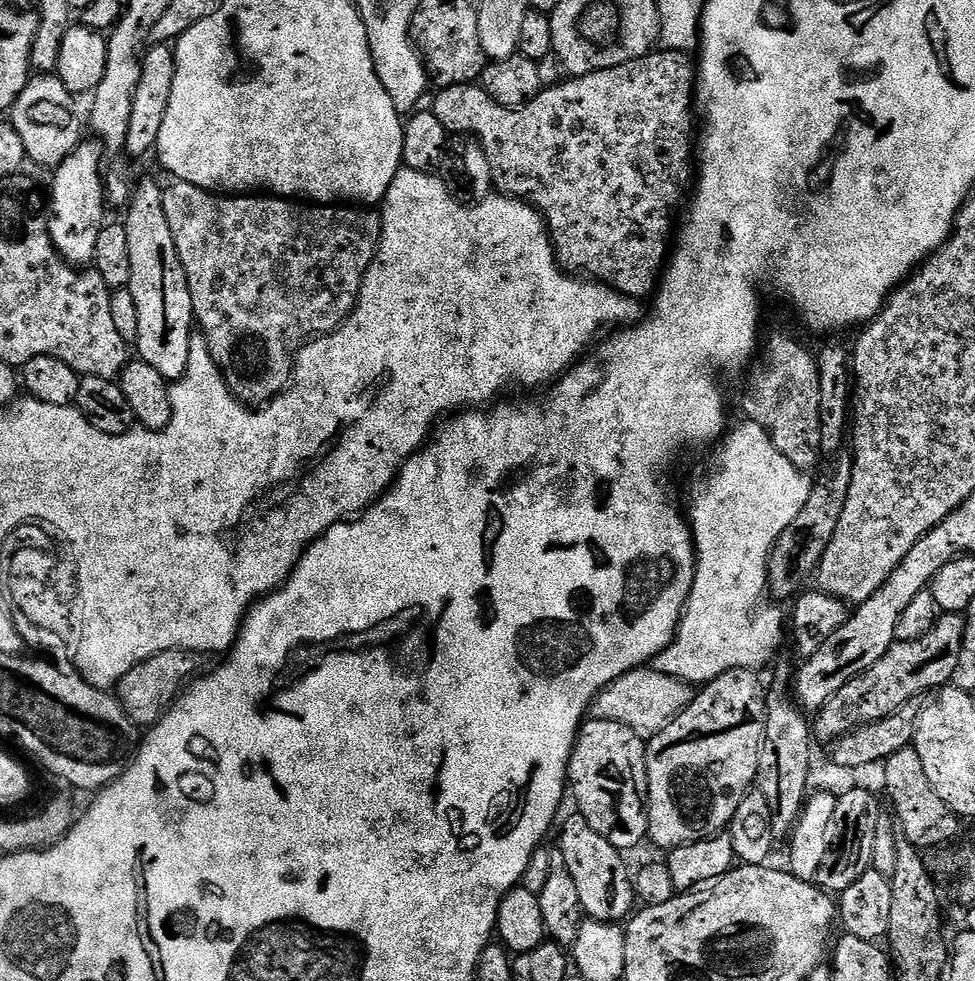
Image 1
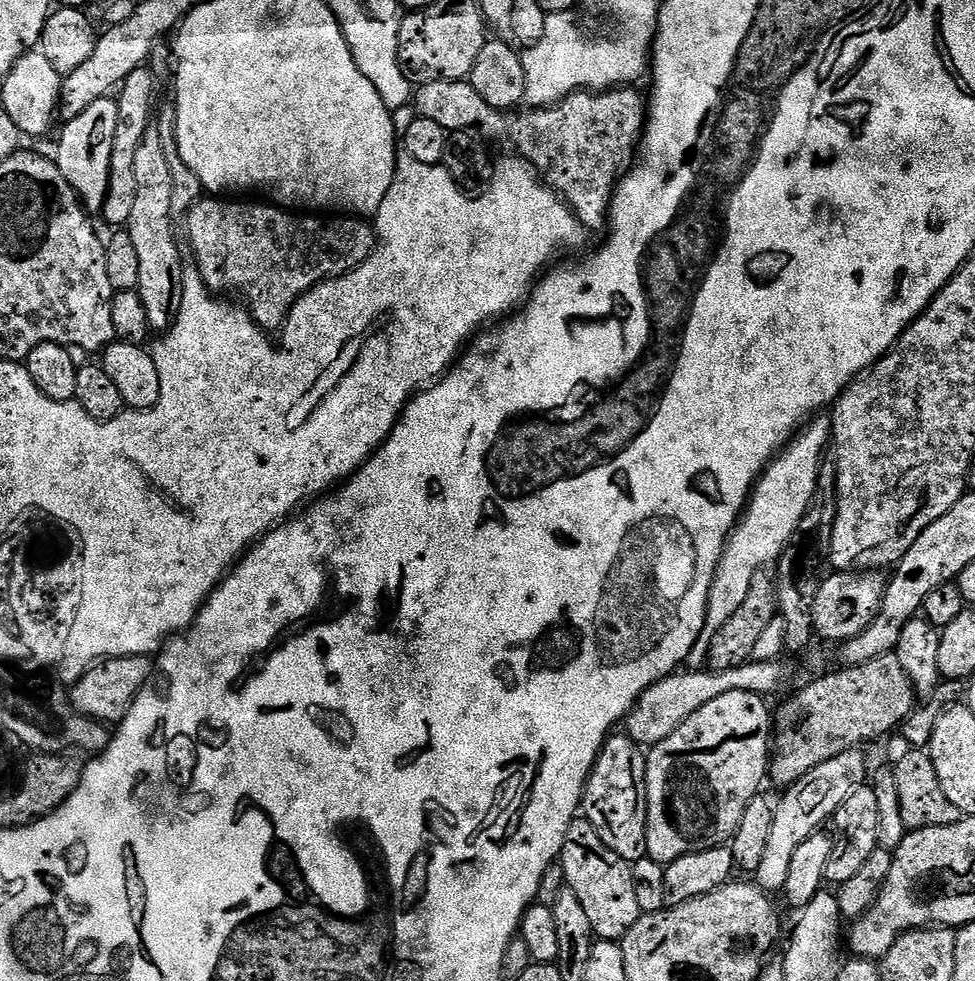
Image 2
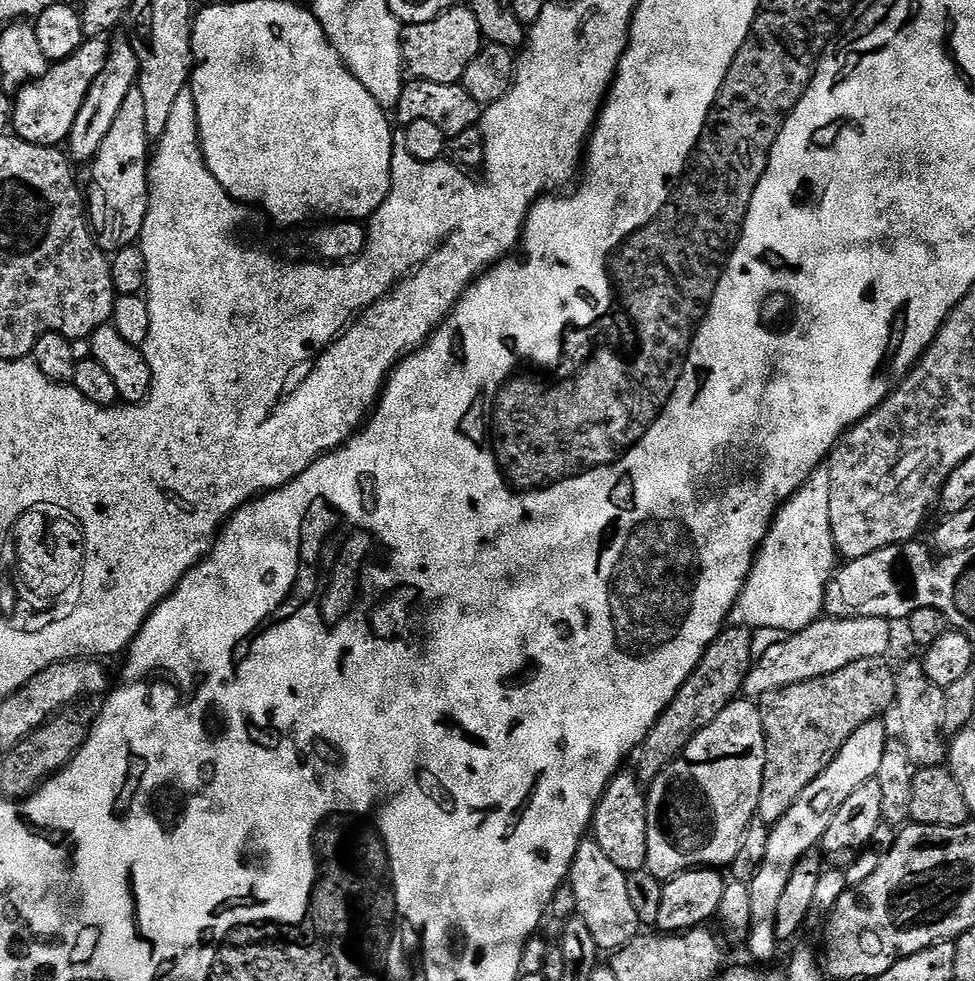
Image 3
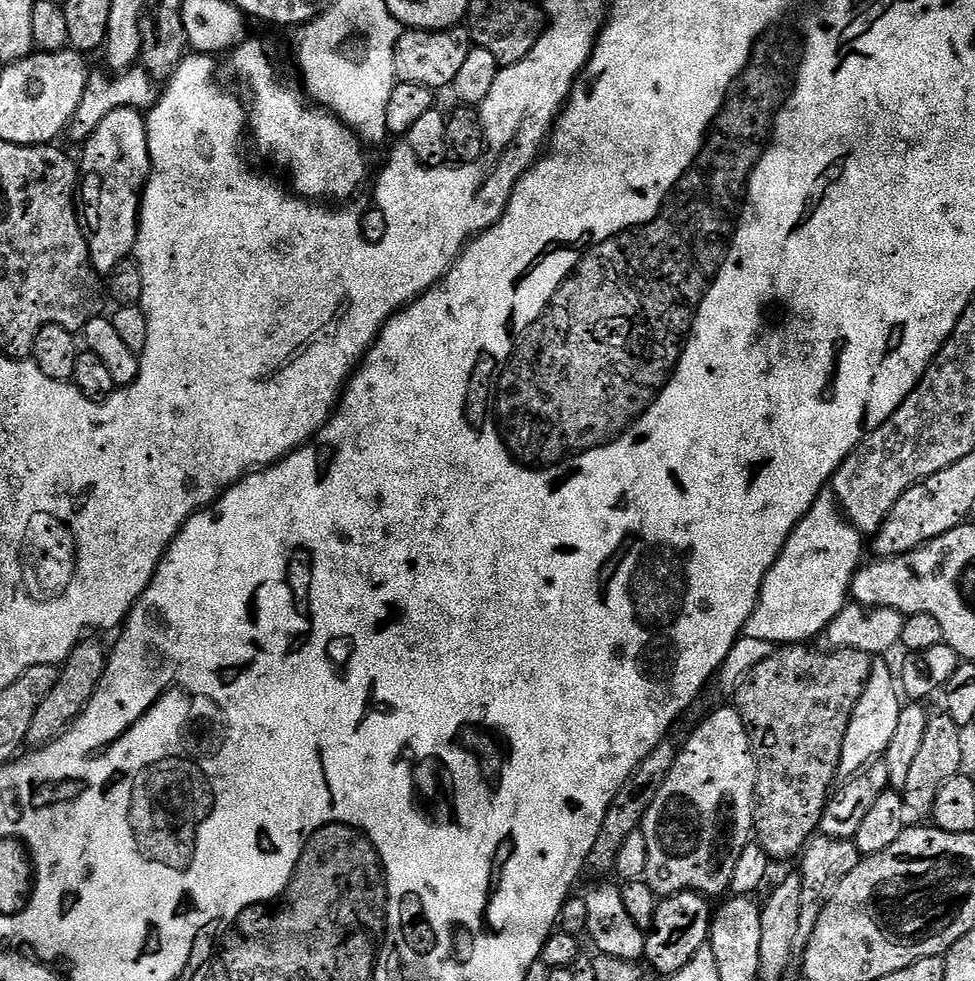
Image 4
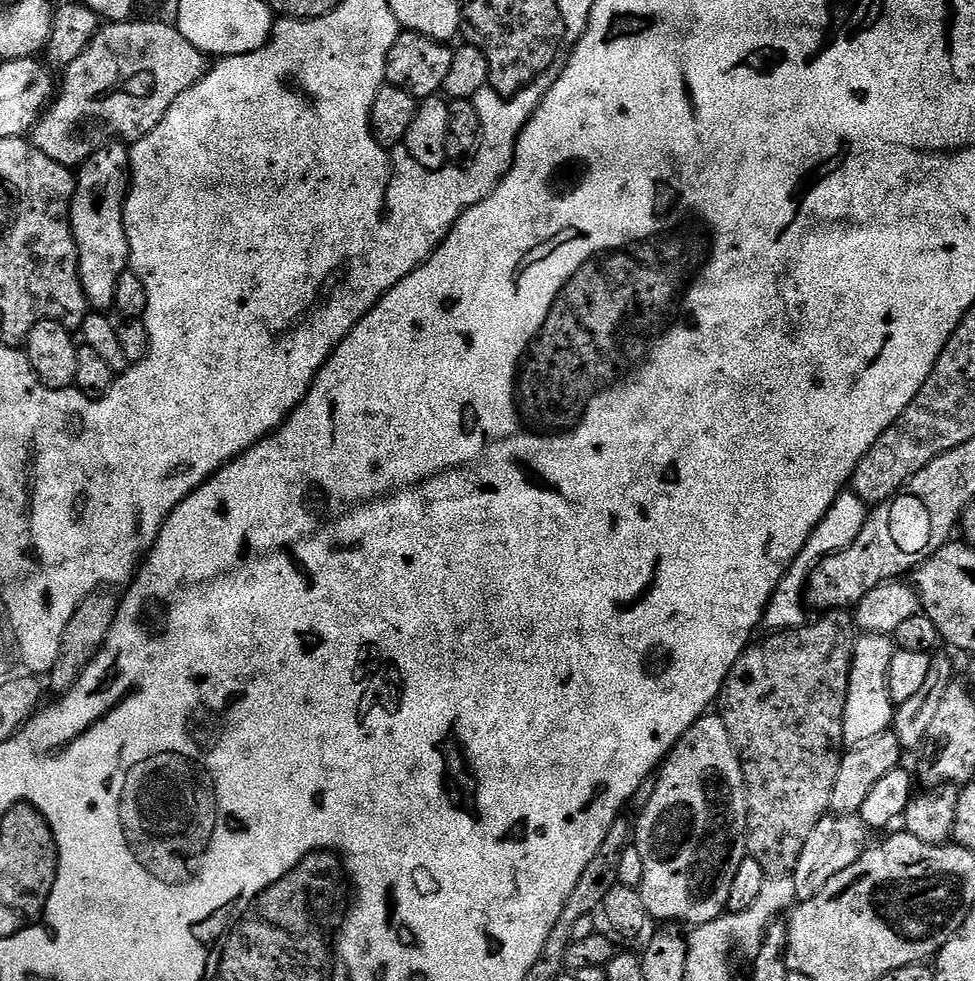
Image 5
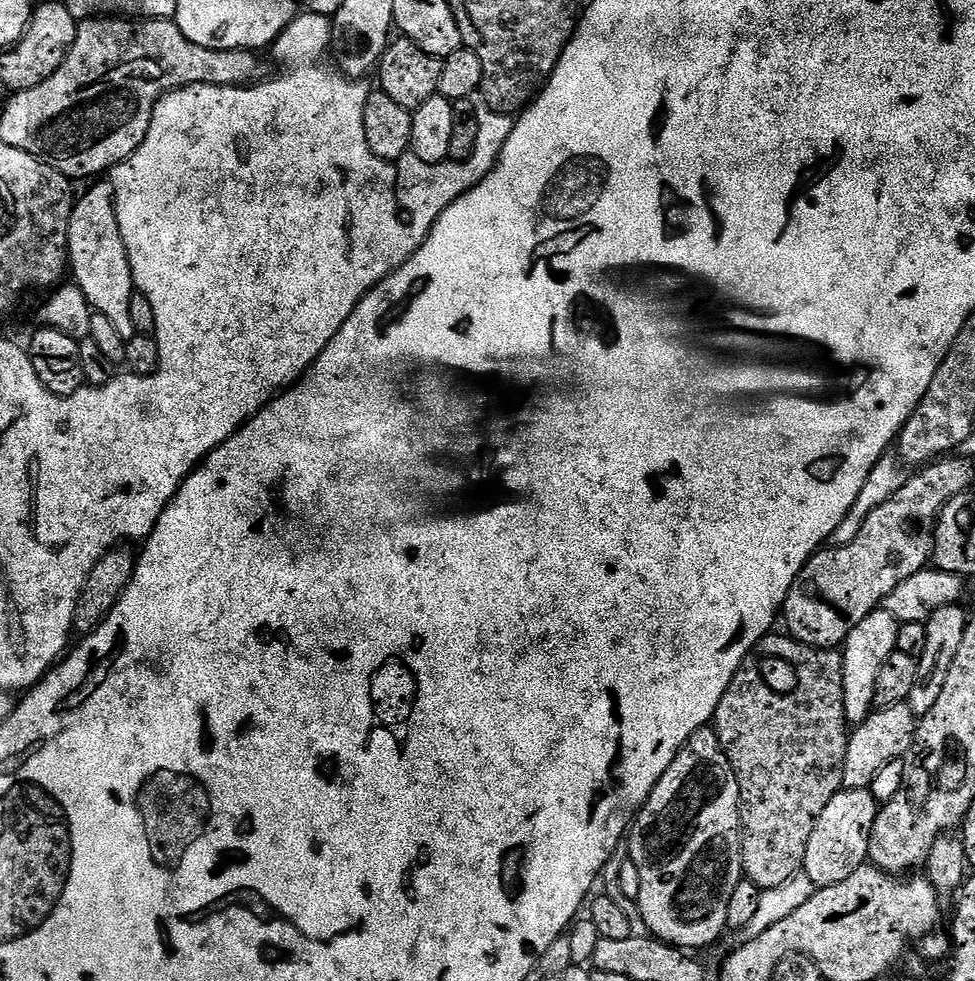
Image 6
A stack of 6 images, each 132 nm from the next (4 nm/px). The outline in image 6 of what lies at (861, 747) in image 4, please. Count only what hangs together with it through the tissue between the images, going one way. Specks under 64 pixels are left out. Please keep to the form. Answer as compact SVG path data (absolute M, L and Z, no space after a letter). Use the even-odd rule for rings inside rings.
M877 610L866 614L843 642L842 686L844 687L844 705L849 725L861 724L874 710L874 686L878 686L878 673L886 666L886 658L896 651L900 623L889 612Z

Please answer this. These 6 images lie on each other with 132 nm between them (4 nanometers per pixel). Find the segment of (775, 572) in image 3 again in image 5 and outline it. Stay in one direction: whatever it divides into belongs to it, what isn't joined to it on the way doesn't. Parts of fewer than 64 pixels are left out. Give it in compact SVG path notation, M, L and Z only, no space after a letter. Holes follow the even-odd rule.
M845 490L840 493L840 497L833 502L832 508L822 518L822 522L818 522L814 534L810 534L806 546L802 546L798 558L794 558L794 562L788 568L782 582L774 590L774 594L764 611L762 621L763 627L765 629L768 627L767 631L769 633L791 632L804 627L806 623L806 617L804 617L806 589L808 579L812 577L812 571L826 557L834 555L835 552L846 550L851 546L854 538L858 538L858 534L862 534L862 526L866 526L869 511L869 505L865 504L862 498L858 498L856 492Z

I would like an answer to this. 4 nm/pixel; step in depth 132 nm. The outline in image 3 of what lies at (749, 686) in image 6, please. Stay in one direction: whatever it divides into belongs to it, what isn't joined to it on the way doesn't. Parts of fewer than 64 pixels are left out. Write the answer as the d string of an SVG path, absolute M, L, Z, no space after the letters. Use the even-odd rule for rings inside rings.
M883 656L878 658L862 658L859 662L850 662L850 666L842 666L842 670L834 670L834 674L826 674L822 678L810 678L806 682L798 682L792 686L778 688L759 697L758 707L762 714L762 730L766 734L766 766L762 774L762 794L758 794L758 819L769 826L777 824L798 802L798 794L810 786L834 762L838 750L846 746L846 738L858 730L868 720L883 717L884 711L891 709L896 702L896 672L888 665Z

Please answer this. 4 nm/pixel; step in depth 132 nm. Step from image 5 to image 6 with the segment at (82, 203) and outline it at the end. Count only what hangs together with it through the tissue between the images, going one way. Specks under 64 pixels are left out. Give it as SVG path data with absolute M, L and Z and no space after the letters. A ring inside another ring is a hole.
M111 183L93 184L96 185L86 189L81 196L79 193L72 206L68 227L70 276L82 290L93 313L106 314L127 342L137 335L134 321L130 319L130 298L136 292L136 283L130 270L130 258L126 254L126 242L122 242L122 230L118 230L116 195Z

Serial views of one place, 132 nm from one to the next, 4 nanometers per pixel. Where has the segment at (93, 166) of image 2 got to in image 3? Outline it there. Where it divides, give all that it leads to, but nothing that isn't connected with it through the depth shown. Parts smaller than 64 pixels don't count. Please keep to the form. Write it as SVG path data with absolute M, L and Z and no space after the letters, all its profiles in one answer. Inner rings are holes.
M113 39L106 66L102 66L102 74L94 78L94 86L90 86L90 94L86 94L86 102L82 102L82 110L78 110L78 118L74 118L72 133L66 141L67 151L73 161L90 162L96 157L102 142L106 142L106 134L110 134L110 125L114 123L114 118L122 107L122 101L126 99L126 94L130 94L132 88L137 87L139 78L140 67L132 49L131 39Z

